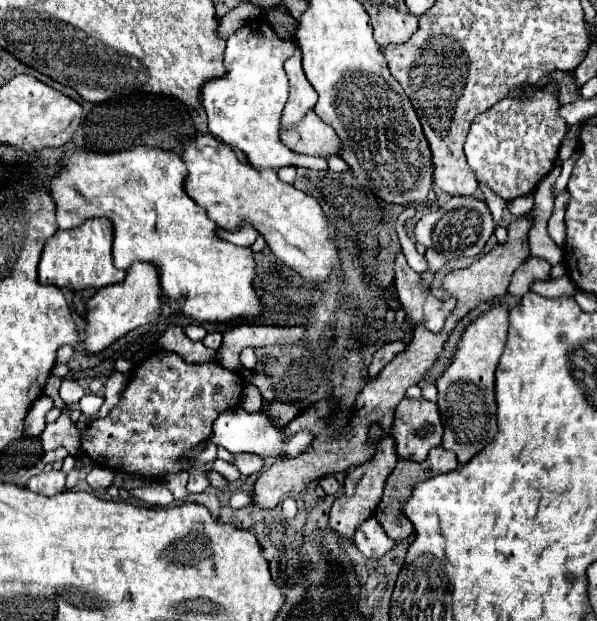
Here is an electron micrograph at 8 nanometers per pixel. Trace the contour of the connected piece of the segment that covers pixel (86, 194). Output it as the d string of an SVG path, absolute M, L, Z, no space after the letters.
M136 146L114 154L68 150L58 162L58 172L50 180L50 194L56 202L56 222L60 230L70 230L88 218L108 218L114 226L112 258L116 268L128 270L134 260L154 262L160 270L162 292L170 306L192 316L200 324L228 324L236 318L260 316L260 302L254 292L254 258L250 248L234 246L216 236L216 224L206 216L206 208L196 204L184 190L186 166L174 152Z

